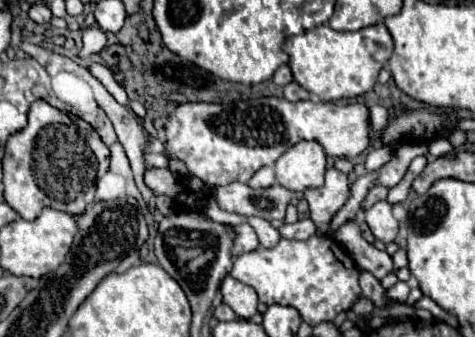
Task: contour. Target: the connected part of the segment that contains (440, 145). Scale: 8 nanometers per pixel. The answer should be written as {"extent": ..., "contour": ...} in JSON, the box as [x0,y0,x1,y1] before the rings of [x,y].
{"extent":[429,138,455,158],"contour":[[[435,138],[433,144],[429,144],[429,154],[433,158],[439,158],[439,156],[445,156],[445,154],[451,154],[451,152],[455,152],[455,148],[453,148],[453,144],[449,140]]]}

